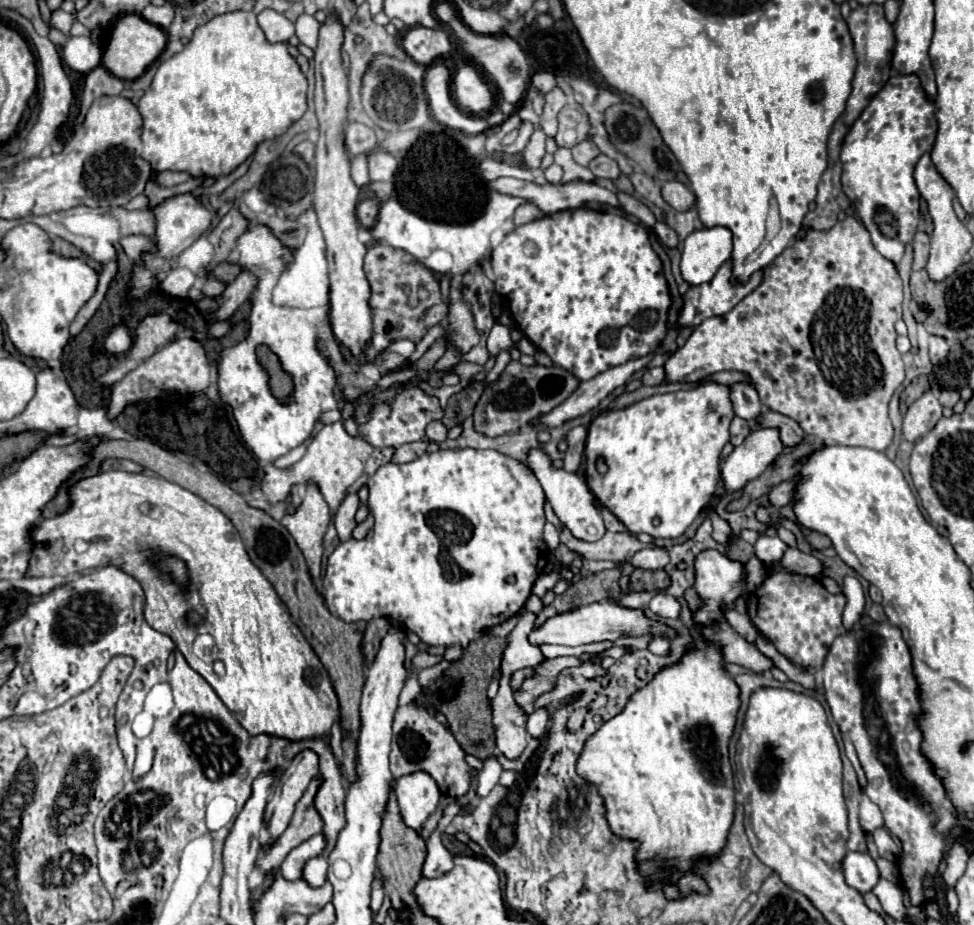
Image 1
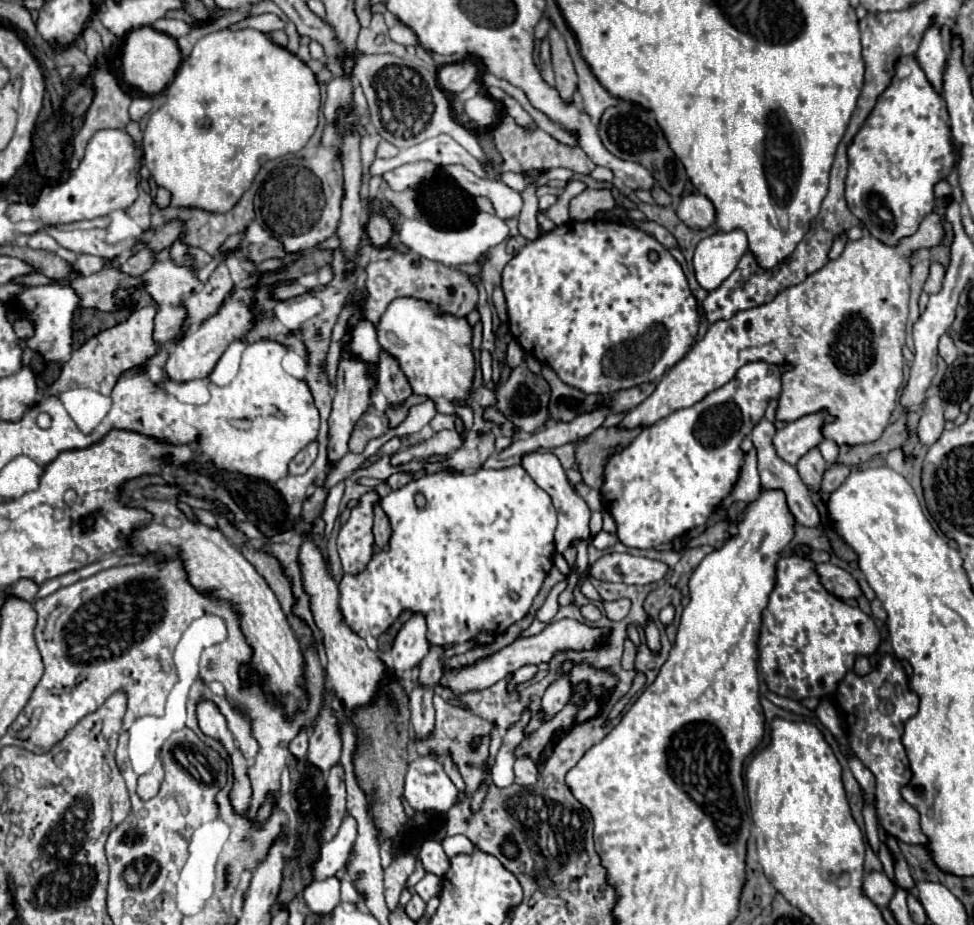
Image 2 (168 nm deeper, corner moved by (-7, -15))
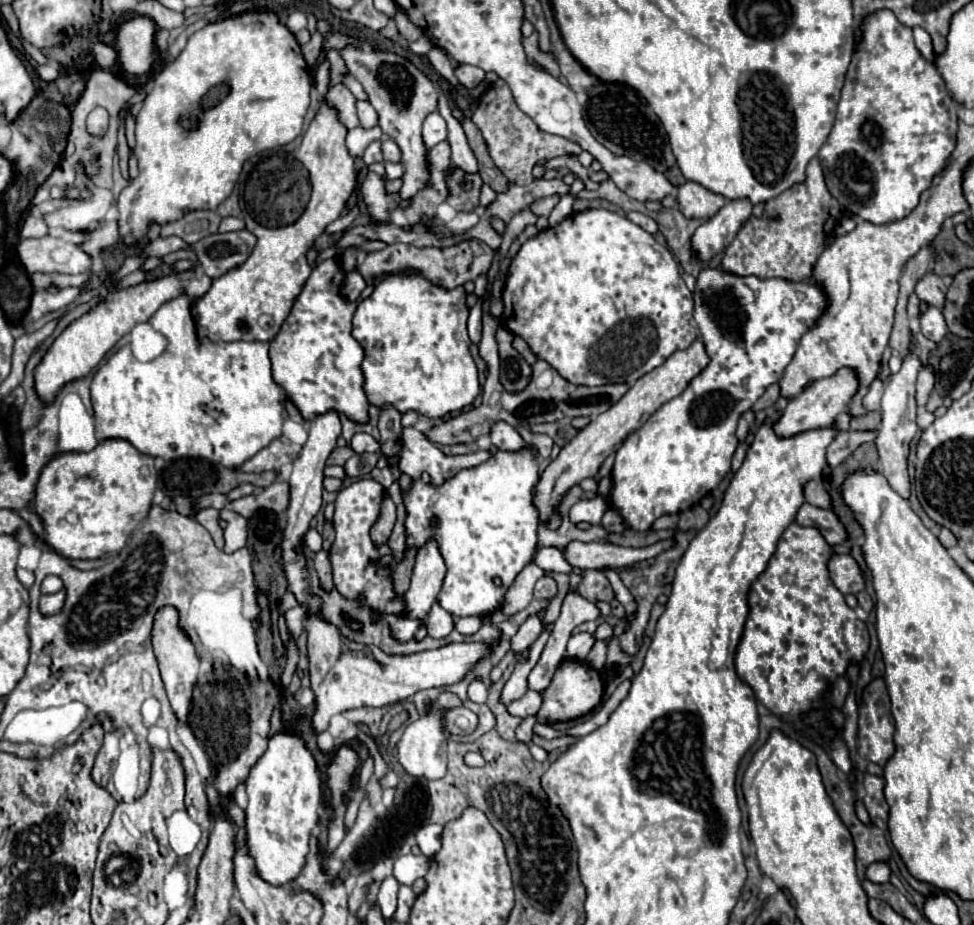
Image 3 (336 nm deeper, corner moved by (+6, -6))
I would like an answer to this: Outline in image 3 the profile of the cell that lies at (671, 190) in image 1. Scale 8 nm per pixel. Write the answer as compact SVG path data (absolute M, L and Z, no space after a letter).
M686 182L678 188L678 208L686 218L700 218L706 220L710 216L714 216L724 204L726 198L706 190L704 186L696 184L696 182Z

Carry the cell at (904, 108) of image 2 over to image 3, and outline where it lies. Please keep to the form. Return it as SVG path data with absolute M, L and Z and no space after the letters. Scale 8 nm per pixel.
M880 10L866 18L862 32L862 42L846 74L836 122L818 156L826 174L826 186L842 208L866 222L888 224L906 218L916 208L920 194L932 184L932 178L942 170L954 150L958 106L946 90L936 66L918 54L912 30L902 26L890 10Z

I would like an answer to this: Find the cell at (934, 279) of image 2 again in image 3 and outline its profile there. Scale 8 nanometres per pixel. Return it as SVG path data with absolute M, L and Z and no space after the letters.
M926 272L922 276L922 280L916 284L916 294L920 300L942 308L944 296L946 296L948 286L946 286L943 278L934 274L934 272Z

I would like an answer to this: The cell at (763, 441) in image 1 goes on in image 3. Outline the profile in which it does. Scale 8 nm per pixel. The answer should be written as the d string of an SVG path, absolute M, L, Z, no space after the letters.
M838 370L834 378L822 378L806 388L798 398L790 400L788 406L782 410L780 418L772 424L772 428L780 438L792 438L808 430L828 428L832 420L846 408L846 402L850 402L850 398L854 396L854 390L858 390L858 380L854 378L854 374L850 374L850 370Z

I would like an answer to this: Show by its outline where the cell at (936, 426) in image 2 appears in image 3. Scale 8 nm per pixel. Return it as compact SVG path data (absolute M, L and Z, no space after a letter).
M924 366L918 372L918 382L916 382L916 404L918 404L918 408L924 408L926 406L932 388L934 388L934 372L932 372L932 366Z

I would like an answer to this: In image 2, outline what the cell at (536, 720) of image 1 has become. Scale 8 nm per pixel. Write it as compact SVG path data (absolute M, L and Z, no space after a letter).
M561 675L559 679L555 679L545 695L543 695L543 711L545 711L545 721L551 719L555 713L559 713L567 703L569 703L569 695L571 695L571 681L569 675Z

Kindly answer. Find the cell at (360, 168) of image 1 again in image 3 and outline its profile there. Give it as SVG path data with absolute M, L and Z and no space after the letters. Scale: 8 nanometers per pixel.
M438 112L430 114L430 116L424 120L422 140L424 140L424 146L426 146L428 150L432 150L436 144L440 144L440 142L446 140L446 122L444 122L444 118L442 118Z

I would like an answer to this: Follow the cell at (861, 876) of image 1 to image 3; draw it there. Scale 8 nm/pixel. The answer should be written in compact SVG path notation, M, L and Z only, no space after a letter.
M874 862L874 864L870 864L868 870L866 870L866 878L868 878L870 882L874 882L874 884L884 884L884 882L888 882L888 880L890 880L890 868L888 868L888 864L884 864L884 862Z

